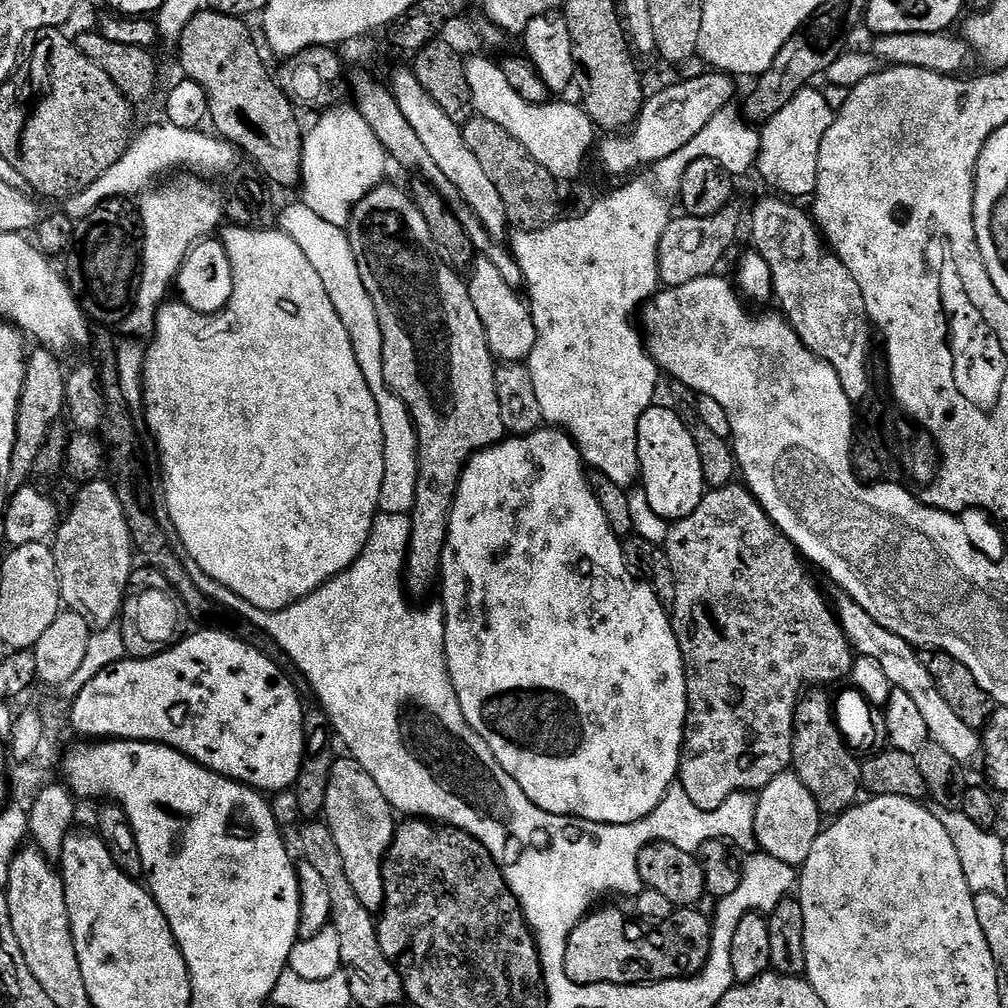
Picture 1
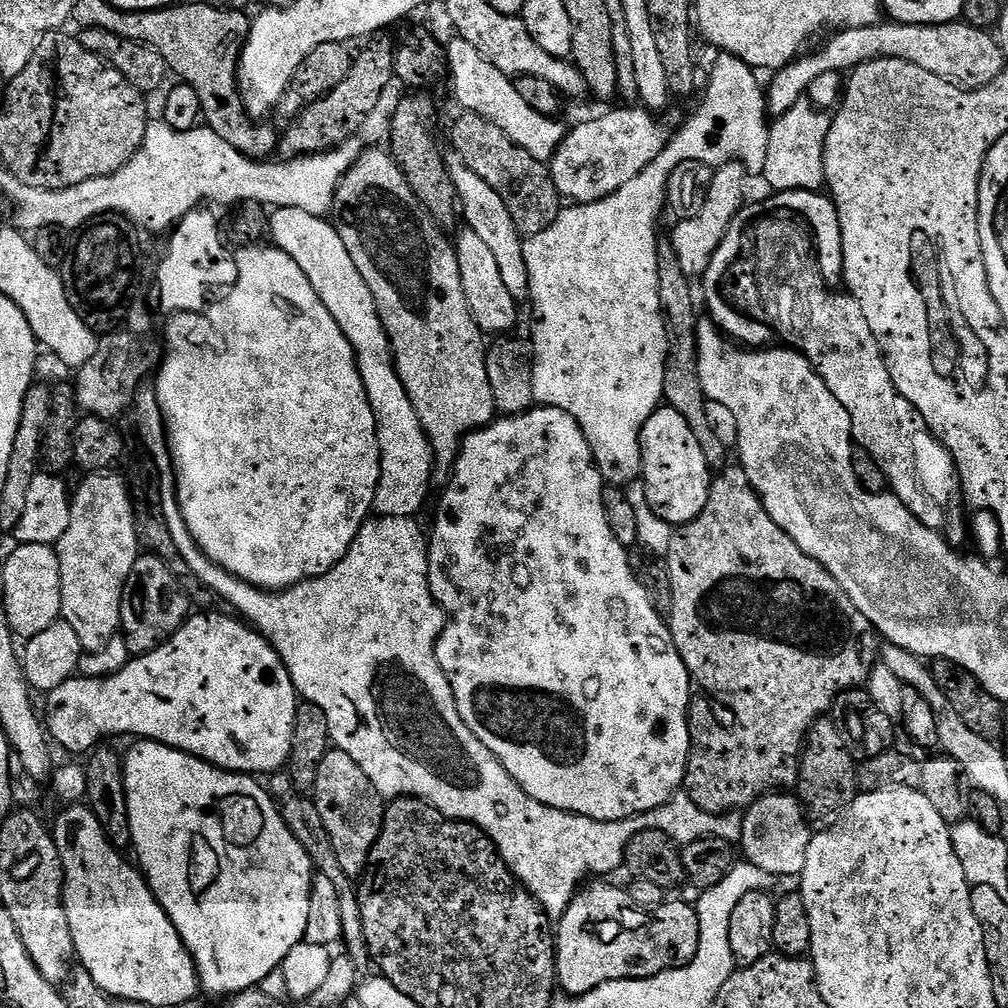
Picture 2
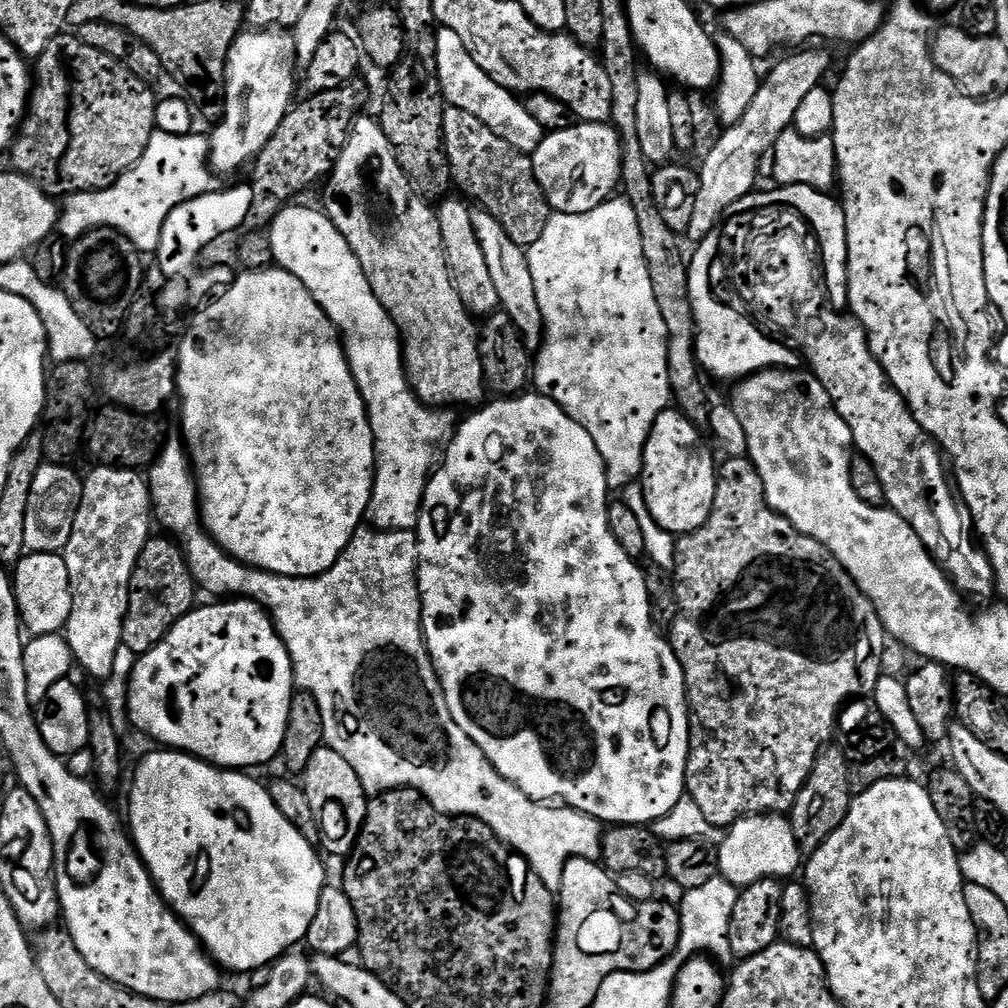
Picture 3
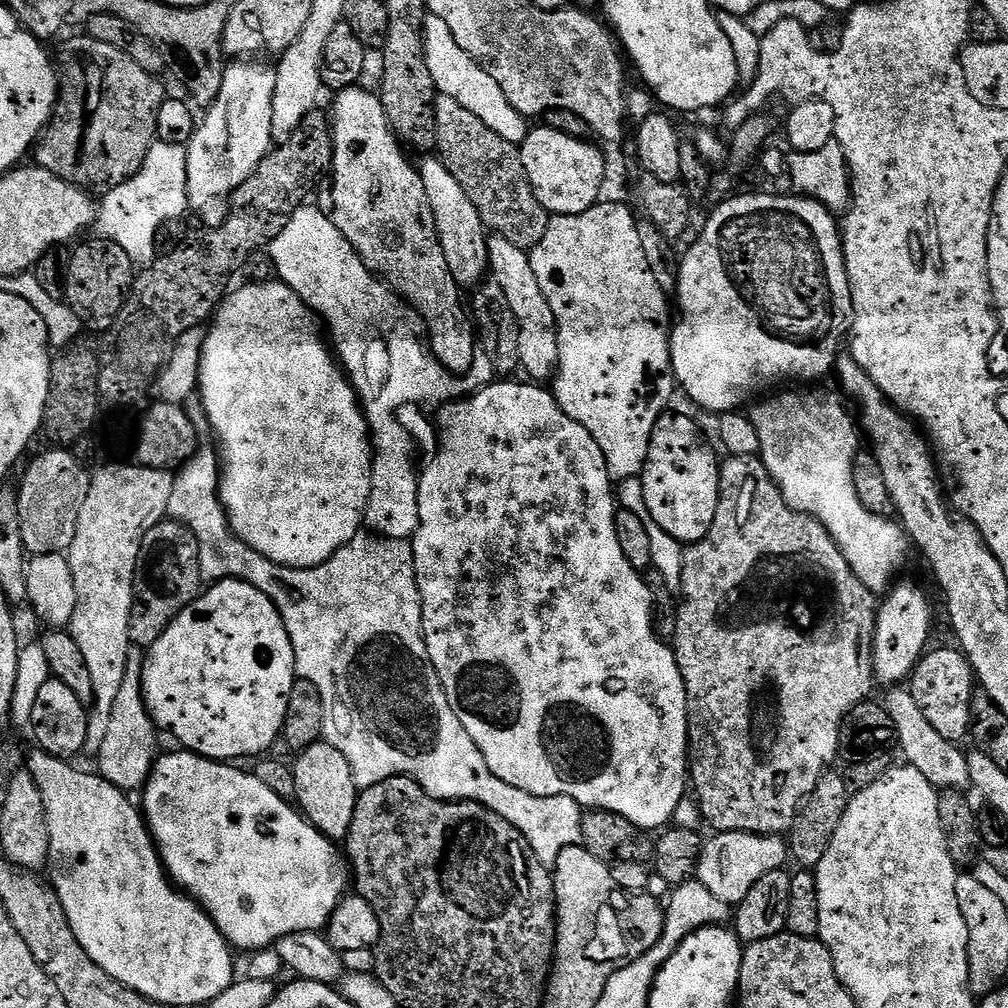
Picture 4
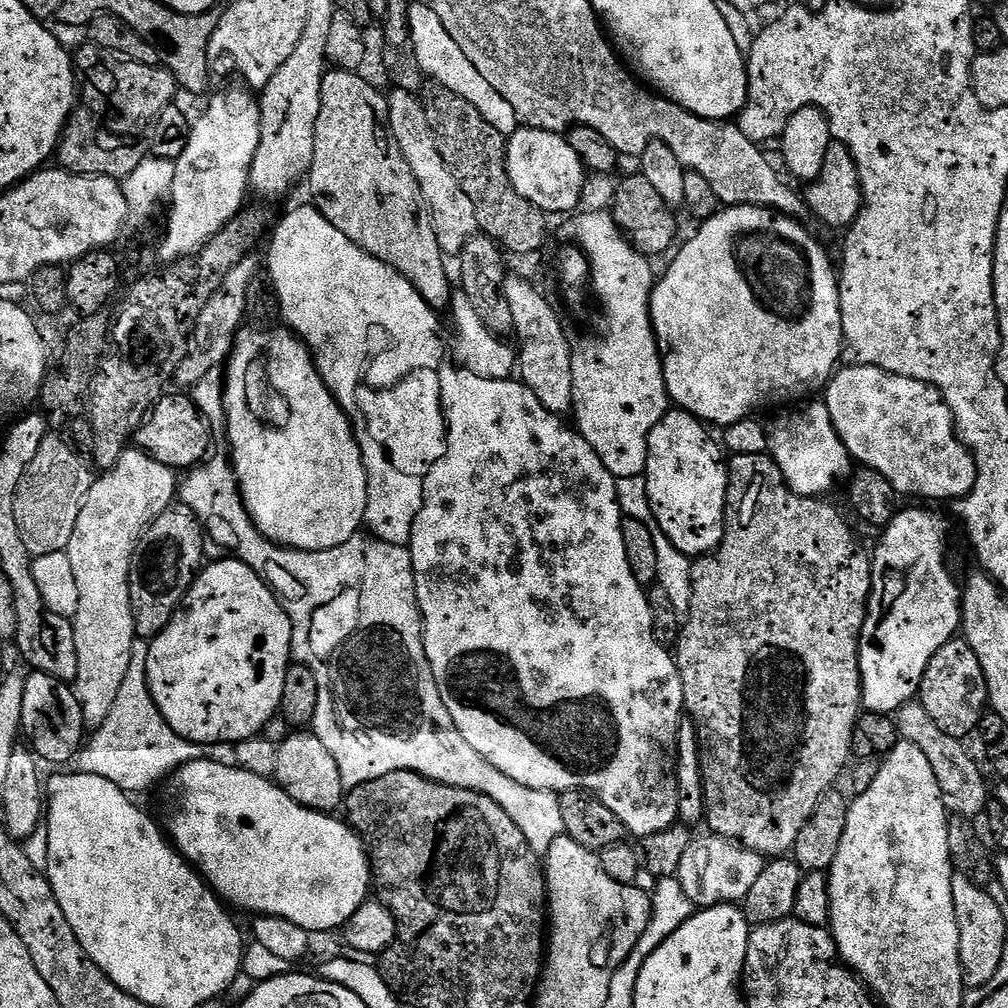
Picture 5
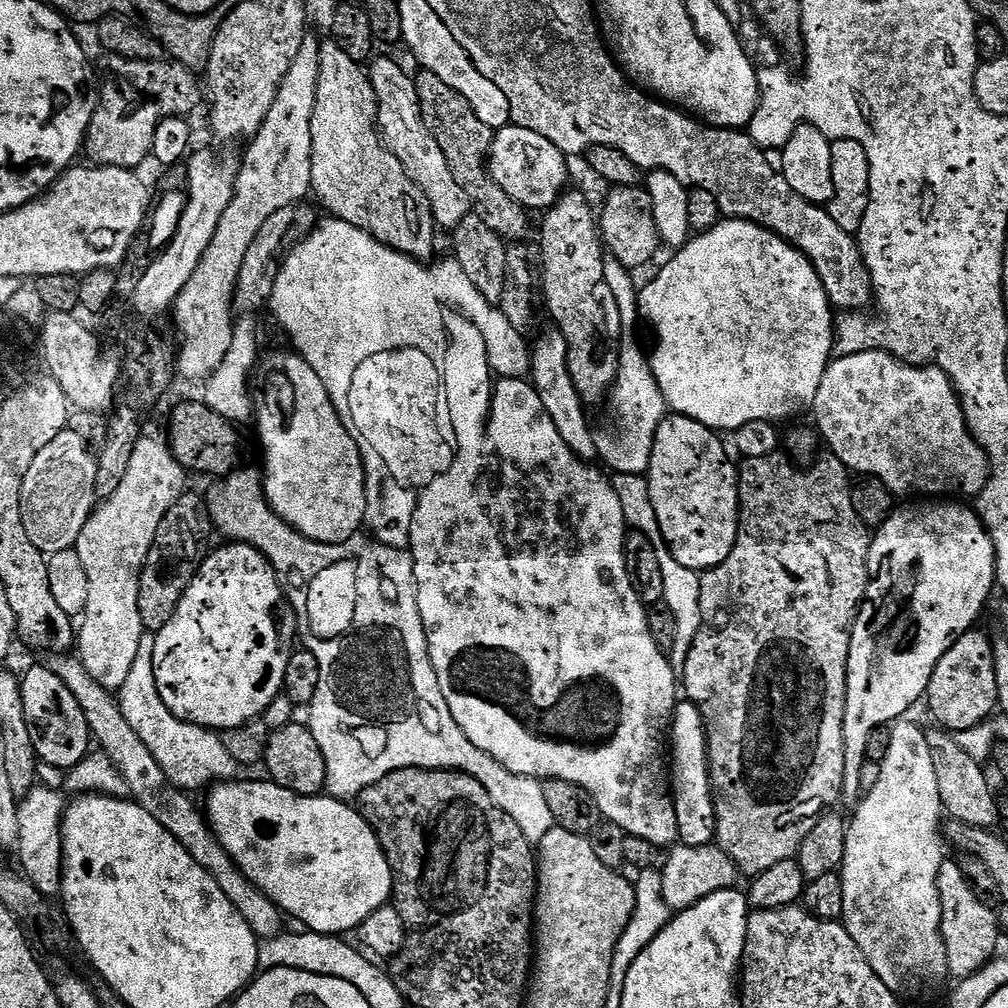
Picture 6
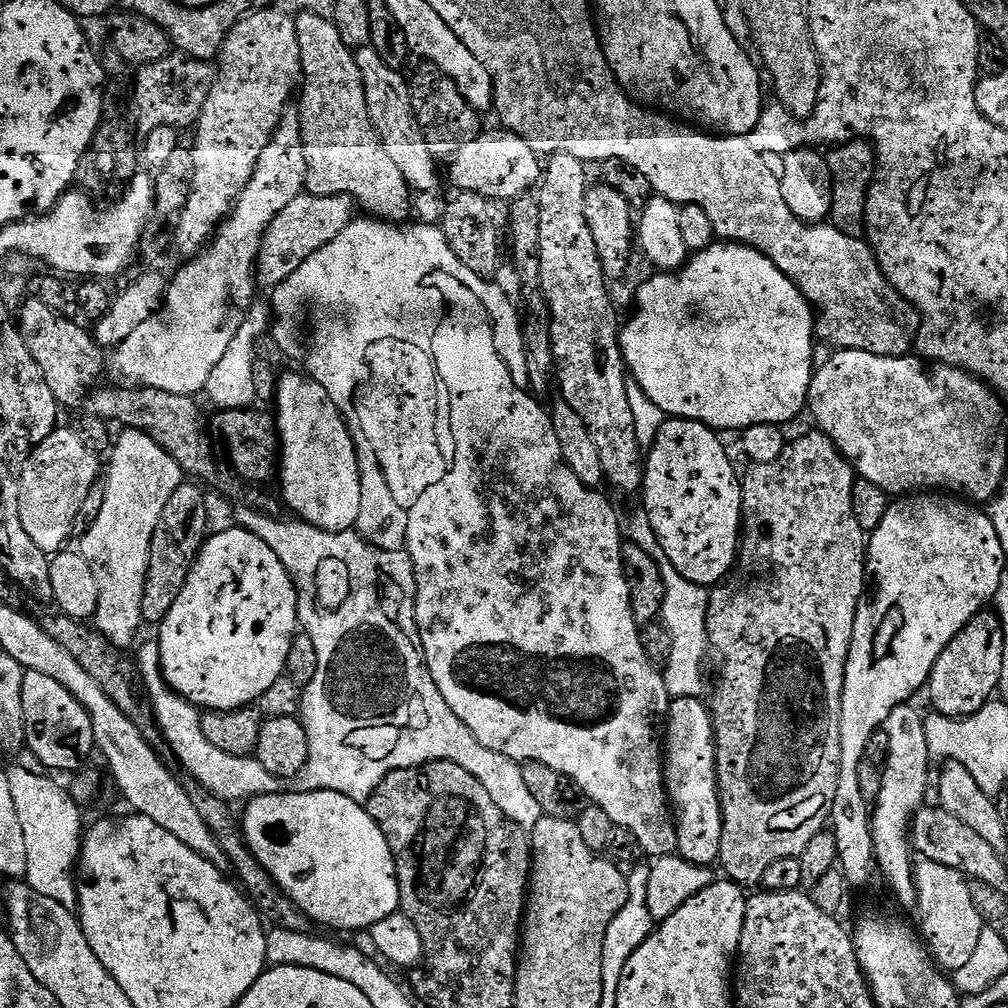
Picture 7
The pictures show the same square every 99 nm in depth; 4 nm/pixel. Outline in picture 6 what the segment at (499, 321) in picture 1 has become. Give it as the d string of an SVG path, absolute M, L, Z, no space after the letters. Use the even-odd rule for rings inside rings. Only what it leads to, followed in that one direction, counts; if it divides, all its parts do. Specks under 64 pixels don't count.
M375 60L371 61L372 68L369 67L367 73L374 86L376 123L384 147L392 151L398 162L402 162L402 170L410 174L414 186L418 186L418 190L426 194L426 202L430 202L430 210L436 220L437 229L454 230L473 211L472 202L458 183L454 182L446 157L435 141L434 134L426 130L415 79L411 75L407 76L403 66L395 64L392 60Z

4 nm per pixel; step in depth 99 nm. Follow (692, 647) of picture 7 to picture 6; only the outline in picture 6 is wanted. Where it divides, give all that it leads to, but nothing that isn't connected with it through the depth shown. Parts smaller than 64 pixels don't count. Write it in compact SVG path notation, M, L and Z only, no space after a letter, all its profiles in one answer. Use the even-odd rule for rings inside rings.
M615 474L611 477L614 494L618 494L618 502L622 502L624 523L629 529L646 534L650 542L654 542L654 551L658 554L658 563L662 566L662 586L664 587L663 604L670 606L670 614L674 614L674 650L670 653L672 667L683 669L686 654L702 626L702 590L700 589L701 573L682 566L670 554L668 544L662 538L662 530L658 526L658 514L654 514L654 502L650 498L650 486L647 475Z

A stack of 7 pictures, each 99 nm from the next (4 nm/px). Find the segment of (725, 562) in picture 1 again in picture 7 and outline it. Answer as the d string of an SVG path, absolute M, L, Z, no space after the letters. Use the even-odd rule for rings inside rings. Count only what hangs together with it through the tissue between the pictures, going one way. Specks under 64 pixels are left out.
M811 430L805 436L800 436L797 440L789 439L784 445L782 454L774 458L774 462L765 464L752 464L749 472L742 476L742 487L744 490L744 510L742 516L742 539L738 549L736 562L732 566L732 571L724 577L723 581L711 589L708 593L708 643L711 651L720 659L720 681L716 684L716 697L710 700L710 711L712 714L712 729L716 735L716 773L718 774L718 786L720 787L720 805L724 815L724 825L722 826L722 846L720 847L719 867L724 867L723 875L732 883L741 886L748 884L759 885L764 879L767 868L781 858L799 858L810 846L810 841L820 832L829 827L832 811L834 810L834 794L838 794L838 774L840 773L840 711L842 710L842 694L844 693L844 675L846 674L846 662L848 661L848 651L852 645L852 635L854 634L854 622L856 612L859 610L862 601L866 596L866 533L862 526L858 526L858 518L854 518L854 486L858 479L856 469L836 448L836 443L819 430Z

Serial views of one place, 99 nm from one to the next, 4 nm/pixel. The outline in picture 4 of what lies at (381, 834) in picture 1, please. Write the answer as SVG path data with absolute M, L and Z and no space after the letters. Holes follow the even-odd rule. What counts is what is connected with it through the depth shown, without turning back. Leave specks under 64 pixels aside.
M327 742L310 745L295 760L296 764L291 765L296 791L294 800L304 819L309 820L329 840L347 841L350 822L354 822L354 806L358 795L350 762L346 762L342 750Z

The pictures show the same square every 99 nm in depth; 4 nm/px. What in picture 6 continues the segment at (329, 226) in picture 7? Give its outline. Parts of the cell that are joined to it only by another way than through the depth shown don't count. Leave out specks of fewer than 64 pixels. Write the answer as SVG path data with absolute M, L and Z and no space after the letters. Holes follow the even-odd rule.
M308 202L291 204L282 210L270 214L258 230L258 238L246 250L246 258L242 261L242 268L238 270L238 282L232 295L232 306L240 314L256 314L259 308L269 307L272 295L274 294L274 282L278 282L280 267L284 265L284 257L312 233L318 223L317 209L311 208Z

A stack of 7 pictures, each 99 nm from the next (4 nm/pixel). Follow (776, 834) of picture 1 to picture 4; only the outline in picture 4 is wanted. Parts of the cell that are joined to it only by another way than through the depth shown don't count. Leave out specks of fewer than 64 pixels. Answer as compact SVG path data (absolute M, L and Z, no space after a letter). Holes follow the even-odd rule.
M718 832L711 838L713 840L709 844L707 841L701 847L695 879L699 880L702 886L716 898L725 902L738 902L742 898L746 898L746 894L750 894L750 886L754 886L754 882L758 882L758 878L763 878L771 872L781 871L787 865L784 863L789 863L790 860L789 845L778 836L759 836L749 832Z

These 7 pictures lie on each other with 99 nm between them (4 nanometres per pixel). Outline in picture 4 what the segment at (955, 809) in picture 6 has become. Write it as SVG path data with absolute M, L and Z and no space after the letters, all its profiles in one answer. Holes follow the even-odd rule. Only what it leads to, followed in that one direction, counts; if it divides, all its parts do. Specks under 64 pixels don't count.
M896 686L891 689L888 697L882 700L884 709L890 714L890 722L894 722L896 731L896 744L904 751L904 756L911 767L926 778L937 790L964 790L971 785L970 766L967 755L959 752L957 745L951 740L942 738L934 726L930 726L929 720L922 714L918 702L914 702L911 691L904 686Z

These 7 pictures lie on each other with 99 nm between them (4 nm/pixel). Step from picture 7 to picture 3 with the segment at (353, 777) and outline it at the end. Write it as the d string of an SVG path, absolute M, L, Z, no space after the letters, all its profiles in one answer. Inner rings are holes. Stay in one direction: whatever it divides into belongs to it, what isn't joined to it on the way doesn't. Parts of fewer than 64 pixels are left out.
M169 439L165 443L163 450L160 452L160 457L147 469L146 479L148 488L152 491L155 523L159 527L161 524L165 528L161 529L165 533L175 537L180 547L184 549L184 557L188 560L188 568L196 579L197 585L203 591L205 588L212 595L209 597L212 598L243 598L245 600L252 600L255 604L259 604L272 617L272 625L275 626L277 634L282 638L282 642L292 659L292 679L295 687L299 691L309 692L322 710L324 744L329 748L338 750L338 754L342 754L342 758L346 758L346 762L350 762L350 766L354 766L354 772L358 774L362 786L368 793L385 792L391 788L416 788L439 812L445 812L451 816L473 816L482 822L486 822L486 826L490 826L494 830L494 834L498 834L498 838L503 844L507 844L513 852L518 852L528 859L529 866L540 875L544 885L553 890L559 889L564 874L564 867L568 860L573 860L576 856L594 861L601 859L601 821L595 820L592 816L587 816L586 813L580 812L576 808L553 806L548 802L531 800L526 794L522 794L522 790L518 790L516 784L510 783L506 777L498 772L496 767L486 758L486 754L472 741L470 734L466 734L466 730L462 730L462 726L458 726L458 722L454 722L454 714L450 714L450 706L446 706L442 682L438 678L436 667L432 665L432 656L428 653L428 647L424 641L424 626L422 624L422 610L420 609L420 587L416 581L418 542L415 531L381 532L379 528L361 526L354 534L352 541L346 546L346 550L338 558L338 562L334 562L334 566L330 570L326 570L317 576L279 576L261 568L252 568L241 560L235 560L234 557L224 551L224 547L212 539L211 534L208 533L208 529L202 523L200 501L198 499L198 481L194 475L194 465L190 459L190 453L183 439Z

